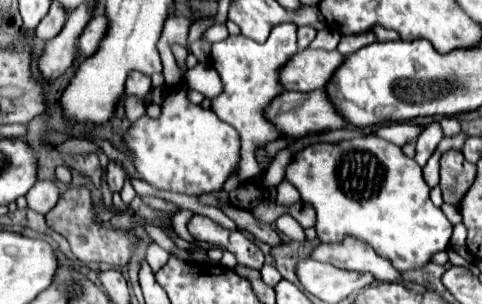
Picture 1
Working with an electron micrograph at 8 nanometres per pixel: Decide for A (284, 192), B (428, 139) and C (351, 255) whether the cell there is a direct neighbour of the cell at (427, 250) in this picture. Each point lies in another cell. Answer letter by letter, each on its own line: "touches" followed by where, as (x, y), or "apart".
A: touches (293, 187)
B: touches (416, 162)
C: touches (369, 245)

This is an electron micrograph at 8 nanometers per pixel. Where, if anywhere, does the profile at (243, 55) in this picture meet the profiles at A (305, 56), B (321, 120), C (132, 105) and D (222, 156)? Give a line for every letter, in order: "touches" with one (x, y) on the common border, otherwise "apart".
A: touches (282, 67)
B: touches (270, 119)
C: apart
D: touches (240, 143)

